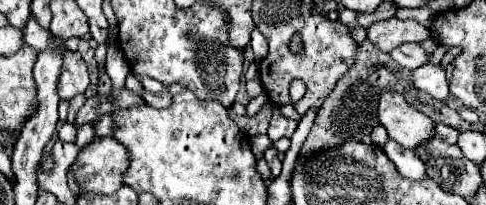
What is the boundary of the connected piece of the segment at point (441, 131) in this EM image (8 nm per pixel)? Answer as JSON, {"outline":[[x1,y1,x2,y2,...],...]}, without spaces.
{"outline":[[437,124,437,136,443,140,443,142,447,142,447,144,457,144,457,130,455,128,451,128,451,126,447,126,447,124]]}

